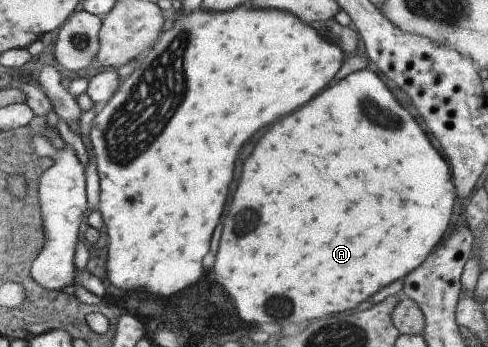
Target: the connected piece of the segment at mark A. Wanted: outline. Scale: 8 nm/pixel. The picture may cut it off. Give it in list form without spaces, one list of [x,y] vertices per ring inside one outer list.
[[[366,67],[356,71],[339,80],[326,91],[328,93],[320,93],[320,97],[316,97],[312,105],[306,105],[304,109],[292,113],[292,117],[280,121],[262,137],[254,153],[244,163],[244,171],[232,201],[232,209],[228,211],[226,225],[222,229],[224,235],[216,255],[213,277],[216,284],[220,283],[220,286],[230,293],[238,317],[252,327],[276,323],[281,329],[288,325],[300,325],[328,315],[336,315],[336,313],[352,312],[352,309],[368,301],[378,289],[414,272],[440,241],[450,221],[455,190],[447,163],[432,149],[432,145],[428,143],[426,135],[420,131],[416,121],[394,101],[390,91],[372,73],[372,69]]]

